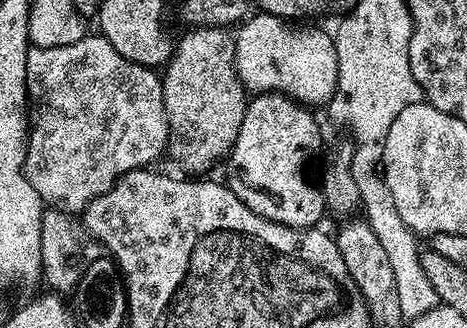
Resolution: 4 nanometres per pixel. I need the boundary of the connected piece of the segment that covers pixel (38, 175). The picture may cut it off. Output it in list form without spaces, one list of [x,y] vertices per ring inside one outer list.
[[[87,35],[76,43],[68,43],[68,47],[48,47],[47,49],[31,47],[26,64],[26,96],[28,98],[30,132],[26,143],[26,158],[22,174],[26,176],[28,183],[32,183],[32,187],[36,187],[36,195],[40,195],[40,199],[50,207],[67,211],[85,209],[92,199],[108,192],[118,182],[119,177],[123,177],[128,171],[153,166],[155,164],[153,161],[161,159],[162,152],[168,149],[172,141],[168,115],[164,107],[161,76],[151,66],[137,65],[124,59],[124,55],[120,55],[120,51],[116,51],[116,47],[112,47],[112,43],[108,43],[108,39],[101,35]]]

